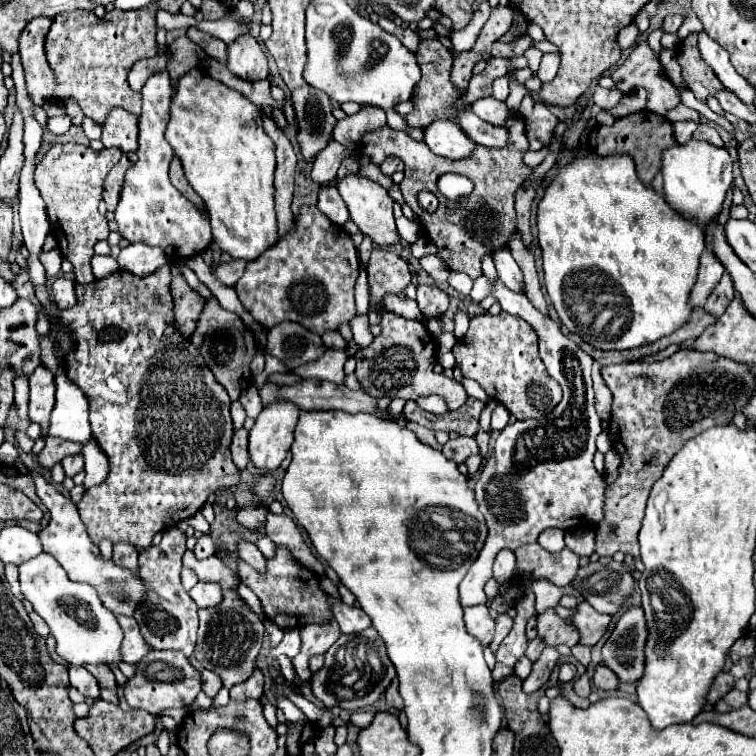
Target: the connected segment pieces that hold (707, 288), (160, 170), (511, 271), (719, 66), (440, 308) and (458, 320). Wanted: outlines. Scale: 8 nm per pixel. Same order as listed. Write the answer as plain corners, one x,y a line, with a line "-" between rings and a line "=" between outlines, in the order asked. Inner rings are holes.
703,251
699,275
697,275
697,281
689,295
689,305
693,309
701,309
705,305
705,301
709,299
709,293
715,289
717,281
721,281
723,273
725,273
725,269
723,269
721,261
717,261
717,257
711,251
=
167,69
149,77
141,89
143,109
139,115
139,149
137,163
125,173
125,181
119,195
119,205
115,209
115,221
123,239
131,243
145,243
159,247
169,261
191,259
203,253
213,243
209,213
199,209
185,195
181,195
169,181
169,165
173,161
173,147
165,141
165,127
169,121
169,101
171,101
171,79
=
501,247
501,249
493,251
493,261
495,261
495,267
497,267
499,279
501,279
511,291
523,293
523,273
521,273
517,261
513,259
509,247
=
705,31
699,33
699,51
701,51
703,61
715,71
719,81
731,93
735,93
745,103
753,103
753,99
755,99
753,87
733,69
733,65
729,63
729,53
725,53
725,49
721,45
717,45
=
421,287
417,289
417,303
425,317
437,317
447,311
449,295
437,287
=
457,313
455,315
455,337
459,339
461,335
467,333
467,327
469,327
469,315
467,313

